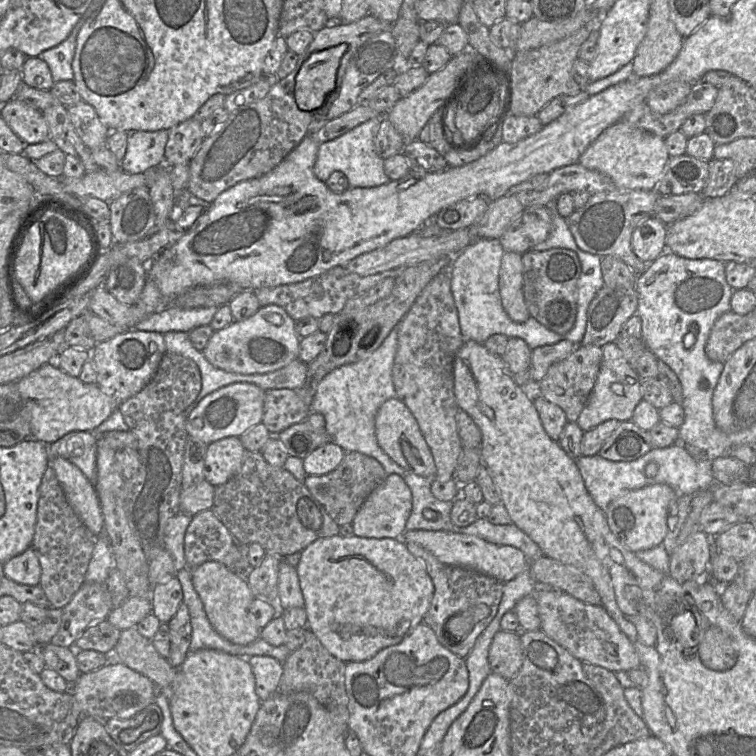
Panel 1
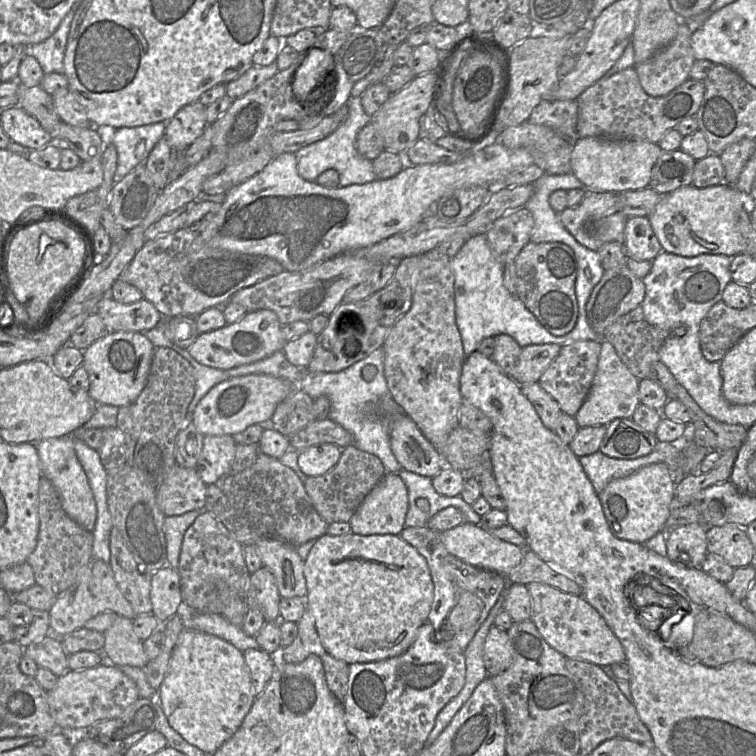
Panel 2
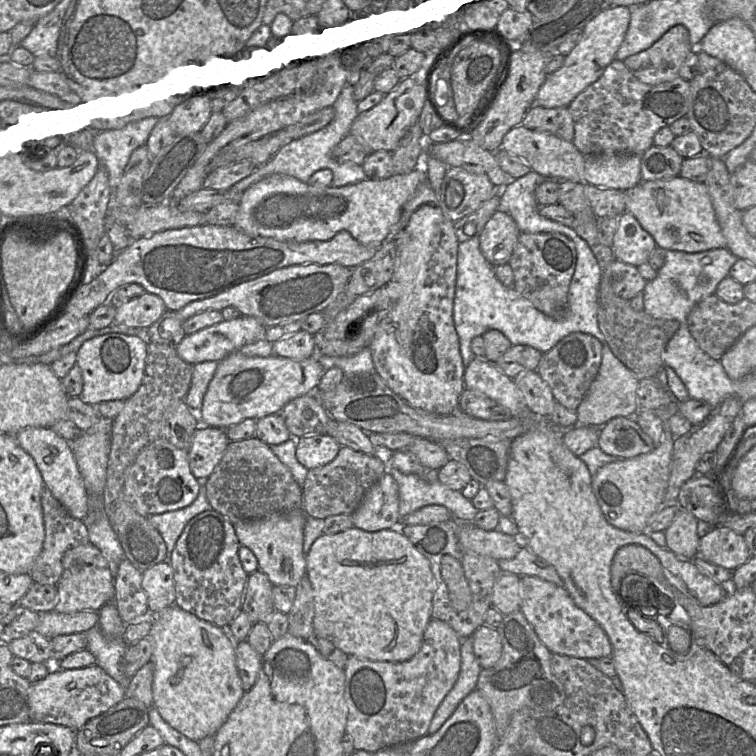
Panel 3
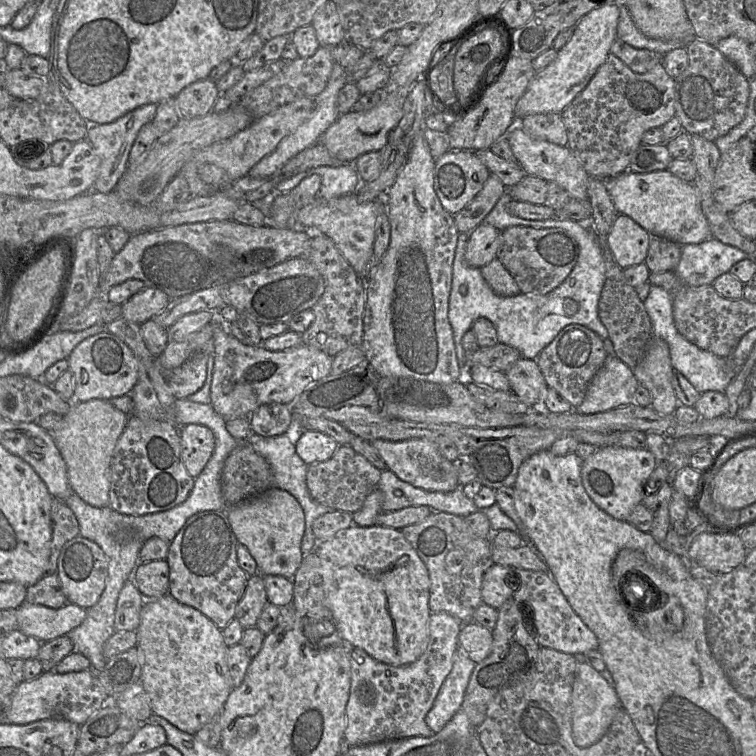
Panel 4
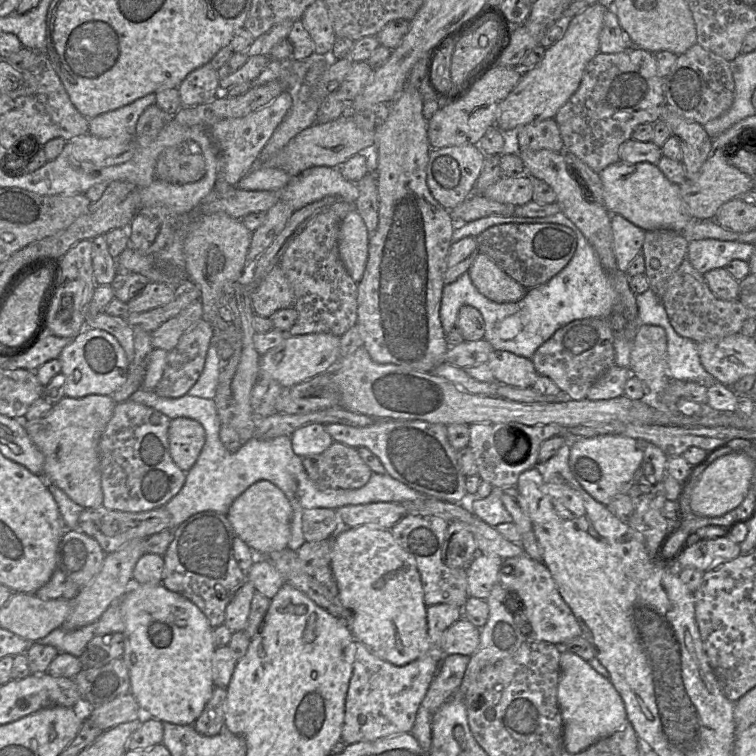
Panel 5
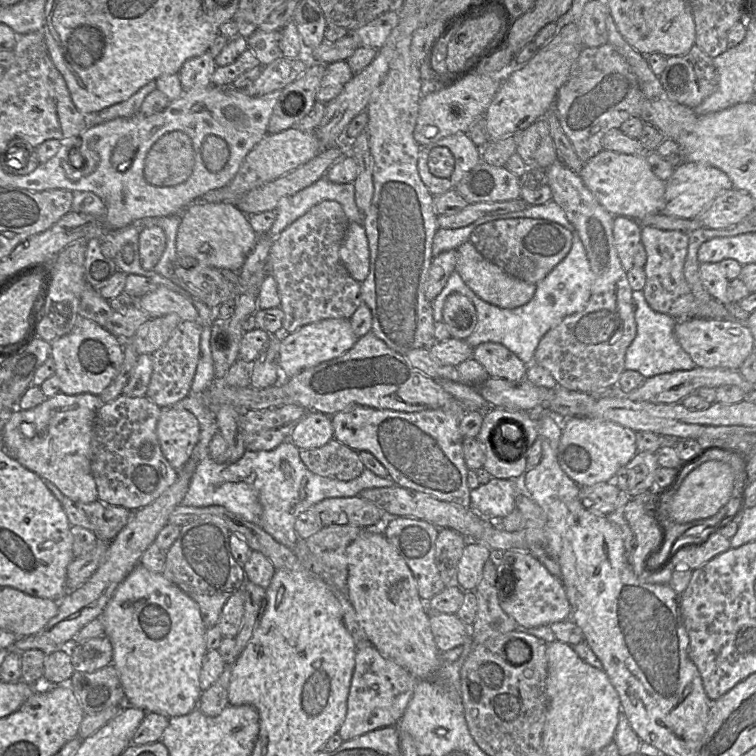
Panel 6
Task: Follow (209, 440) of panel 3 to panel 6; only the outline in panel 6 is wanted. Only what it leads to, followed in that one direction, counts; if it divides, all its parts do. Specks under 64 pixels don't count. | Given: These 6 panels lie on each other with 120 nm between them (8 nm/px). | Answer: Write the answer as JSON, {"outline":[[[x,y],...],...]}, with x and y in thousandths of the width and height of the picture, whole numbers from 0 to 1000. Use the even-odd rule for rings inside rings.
{"outline":[[[233,538],[213,540],[206,573],[216,603],[234,623],[254,603],[265,581],[265,563],[249,542]]]}

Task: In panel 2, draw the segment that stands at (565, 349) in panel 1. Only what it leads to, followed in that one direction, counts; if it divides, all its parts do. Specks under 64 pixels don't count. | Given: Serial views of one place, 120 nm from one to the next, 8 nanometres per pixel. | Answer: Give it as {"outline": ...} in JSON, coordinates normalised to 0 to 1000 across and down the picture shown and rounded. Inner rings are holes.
{"outline":[[[713,455],[692,459],[677,488],[677,501],[687,509],[709,507],[739,470],[742,456]]]}

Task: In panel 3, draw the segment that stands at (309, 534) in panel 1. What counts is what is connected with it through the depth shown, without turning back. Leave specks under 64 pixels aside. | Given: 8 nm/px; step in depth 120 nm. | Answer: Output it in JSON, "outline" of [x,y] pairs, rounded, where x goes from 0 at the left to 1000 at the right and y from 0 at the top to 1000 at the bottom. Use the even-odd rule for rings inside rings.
{"outline":[[[339,578],[304,583],[294,607],[272,635],[271,646],[279,672],[300,684],[308,694],[319,688],[348,687],[399,673],[398,643],[357,590]]]}

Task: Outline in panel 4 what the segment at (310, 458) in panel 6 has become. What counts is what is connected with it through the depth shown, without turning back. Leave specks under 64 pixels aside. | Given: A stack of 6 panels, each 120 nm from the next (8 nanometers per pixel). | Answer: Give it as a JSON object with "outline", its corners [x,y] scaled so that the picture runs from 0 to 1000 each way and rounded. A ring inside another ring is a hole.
{"outline":[[[451,589],[435,608],[407,616],[405,640],[411,657],[422,667],[467,680],[479,672],[485,656],[499,644],[504,626],[462,589]]]}

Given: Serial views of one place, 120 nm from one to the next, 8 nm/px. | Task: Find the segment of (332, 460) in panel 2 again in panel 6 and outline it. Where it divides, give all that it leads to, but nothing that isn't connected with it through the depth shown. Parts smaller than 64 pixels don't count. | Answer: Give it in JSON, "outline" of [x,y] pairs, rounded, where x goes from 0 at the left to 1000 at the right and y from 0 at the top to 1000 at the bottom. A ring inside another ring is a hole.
{"outline":[[[407,545],[390,563],[384,583],[396,595],[418,594],[442,581],[438,552],[425,545]]]}

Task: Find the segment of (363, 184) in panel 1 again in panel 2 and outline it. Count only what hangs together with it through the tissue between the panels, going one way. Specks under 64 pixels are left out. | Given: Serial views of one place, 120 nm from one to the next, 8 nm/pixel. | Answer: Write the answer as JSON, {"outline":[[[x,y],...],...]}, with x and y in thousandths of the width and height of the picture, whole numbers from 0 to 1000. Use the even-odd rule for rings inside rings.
{"outline":[[[464,127],[459,135],[460,152],[448,168],[426,185],[409,190],[390,202],[393,226],[398,235],[415,241],[431,225],[442,224],[448,229],[448,246],[484,243],[499,237],[492,213],[478,206],[470,194],[475,173],[491,161],[491,153],[483,149],[478,128]]]}

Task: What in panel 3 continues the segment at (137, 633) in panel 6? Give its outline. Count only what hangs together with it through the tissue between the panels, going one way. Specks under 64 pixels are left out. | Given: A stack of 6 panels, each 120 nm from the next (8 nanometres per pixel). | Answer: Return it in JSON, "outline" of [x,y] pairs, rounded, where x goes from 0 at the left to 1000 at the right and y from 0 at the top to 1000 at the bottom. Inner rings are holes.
{"outline":[[[233,799],[201,812],[201,831],[197,841],[204,853],[202,866],[198,872],[198,876],[202,876],[205,880],[201,906],[202,933],[208,937],[213,948],[224,959],[253,979],[262,981],[270,975],[284,972],[291,962],[298,956],[304,943],[310,939],[324,917],[312,882],[311,849],[302,843],[299,833],[290,831],[274,821],[263,819],[261,815],[242,807]]]}

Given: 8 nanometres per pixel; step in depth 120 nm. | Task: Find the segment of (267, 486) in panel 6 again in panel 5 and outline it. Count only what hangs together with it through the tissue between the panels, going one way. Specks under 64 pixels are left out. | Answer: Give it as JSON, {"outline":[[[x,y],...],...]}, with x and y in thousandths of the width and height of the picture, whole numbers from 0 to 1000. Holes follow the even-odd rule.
{"outline":[[[184,513],[171,526],[173,530],[200,538],[225,554],[246,552],[263,558],[272,573],[271,587],[255,618],[246,624],[242,644],[220,668],[228,689],[228,700],[238,696],[250,684],[270,676],[298,680],[303,671],[323,649],[336,639],[352,635],[365,642],[381,659],[386,671],[385,704],[381,725],[393,729],[405,716],[399,704],[399,688],[403,675],[415,672],[447,673],[459,668],[479,668],[497,664],[532,665],[570,657],[556,652],[533,638],[512,627],[492,627],[484,642],[475,647],[427,647],[407,630],[401,606],[392,602],[382,577],[361,581],[333,578],[319,589],[315,597],[303,598],[290,579],[294,563],[282,528],[271,528],[245,521],[235,526],[220,526],[202,516]]]}

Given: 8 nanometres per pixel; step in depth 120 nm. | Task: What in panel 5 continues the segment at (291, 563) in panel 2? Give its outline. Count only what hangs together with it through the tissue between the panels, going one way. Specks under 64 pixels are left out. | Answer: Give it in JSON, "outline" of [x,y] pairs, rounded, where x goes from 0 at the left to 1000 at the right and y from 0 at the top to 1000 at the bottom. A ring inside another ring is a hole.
{"outline":[[[345,635],[332,642],[303,671],[299,683],[312,706],[340,734],[351,737],[358,730],[381,724],[385,704],[386,671],[378,655],[361,639]]]}

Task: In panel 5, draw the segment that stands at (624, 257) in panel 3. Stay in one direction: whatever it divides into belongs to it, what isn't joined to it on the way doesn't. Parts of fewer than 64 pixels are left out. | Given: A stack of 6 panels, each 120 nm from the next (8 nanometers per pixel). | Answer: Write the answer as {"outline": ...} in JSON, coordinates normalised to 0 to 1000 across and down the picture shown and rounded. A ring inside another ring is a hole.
{"outline":[[[820,283],[808,284],[808,303],[816,353],[828,361],[833,348],[848,335],[853,306]]]}

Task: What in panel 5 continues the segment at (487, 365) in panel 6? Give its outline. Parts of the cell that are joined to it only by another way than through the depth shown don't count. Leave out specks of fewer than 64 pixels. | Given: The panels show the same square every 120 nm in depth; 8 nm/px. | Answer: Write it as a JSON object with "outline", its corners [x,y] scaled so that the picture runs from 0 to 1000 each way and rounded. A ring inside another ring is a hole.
{"outline":[[[655,463],[644,479],[659,507],[685,513],[705,512],[712,493],[704,475],[673,464]]]}

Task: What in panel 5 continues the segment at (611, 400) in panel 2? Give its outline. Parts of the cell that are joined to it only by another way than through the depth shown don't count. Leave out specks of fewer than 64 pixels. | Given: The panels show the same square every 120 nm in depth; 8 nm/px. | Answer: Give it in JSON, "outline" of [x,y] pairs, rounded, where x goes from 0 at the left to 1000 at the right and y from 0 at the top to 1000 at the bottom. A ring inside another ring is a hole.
{"outline":[[[816,481],[804,488],[776,519],[775,528],[802,529],[825,522],[825,512],[836,497],[833,487]]]}

